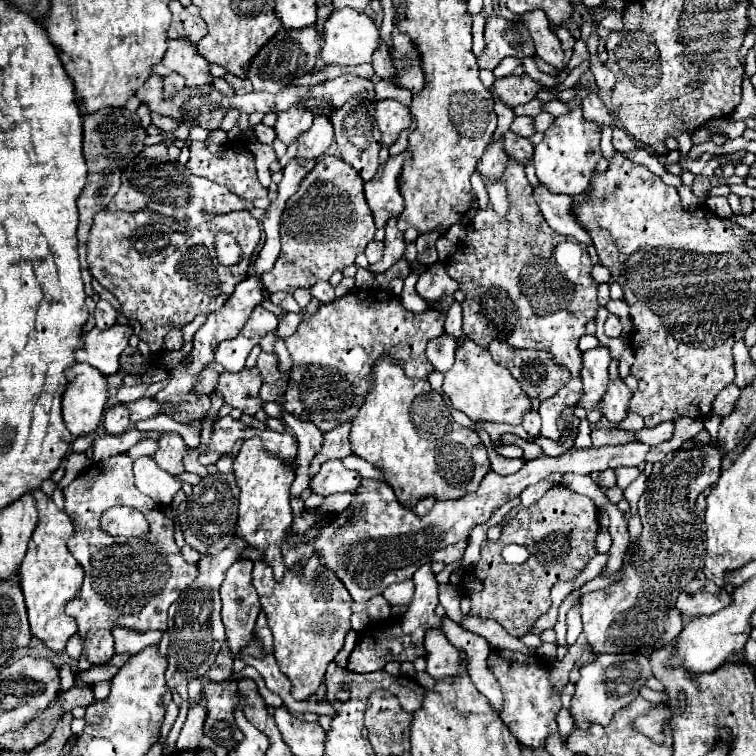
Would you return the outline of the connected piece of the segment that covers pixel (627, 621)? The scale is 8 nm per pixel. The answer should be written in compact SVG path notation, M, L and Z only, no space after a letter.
M689 442L653 464L647 490L639 500L643 532L627 548L621 578L605 590L587 592L581 598L583 634L595 654L653 654L673 644L683 628L675 608L675 592L703 568L705 520L699 516L695 500L719 480L719 474L721 452L713 444L695 446Z

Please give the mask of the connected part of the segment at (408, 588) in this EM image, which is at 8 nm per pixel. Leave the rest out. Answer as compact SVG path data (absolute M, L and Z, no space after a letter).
M401 582L397 584L397 588L387 588L387 592L383 592L383 596L389 600L389 604L411 604L413 598L413 584L411 582Z

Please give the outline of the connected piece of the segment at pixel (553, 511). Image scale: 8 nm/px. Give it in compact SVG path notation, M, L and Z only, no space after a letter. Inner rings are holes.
M553 486L535 504L531 504L527 508L521 506L517 516L503 526L503 534L497 542L489 542L489 546L485 546L485 540L483 540L481 560L477 562L475 568L465 572L465 576L477 578L483 584L483 588L479 592L467 590L467 596L471 598L471 614L479 616L479 618L497 620L511 636L527 634L531 630L531 626L535 624L535 620L551 608L551 598L549 598L551 586L559 580L577 578L577 574L585 568L585 564L595 556L595 536L597 536L597 532L599 532L599 522L597 522L597 506L593 504L593 500L587 498L587 496L581 496L581 494L577 494L577 492L573 492L565 486ZM507 544L525 546L531 552L531 558L525 564L507 564L501 558L501 550Z

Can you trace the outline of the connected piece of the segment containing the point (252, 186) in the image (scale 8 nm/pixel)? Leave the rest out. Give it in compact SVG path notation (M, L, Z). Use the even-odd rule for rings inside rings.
M191 142L189 144L189 152L191 152L191 158L189 158L189 162L185 166L187 166L187 170L191 174L205 176L205 178L209 178L215 184L223 184L233 194L237 194L239 198L245 198L249 202L267 196L267 188L263 188L259 184L259 180L257 180L257 170L255 170L253 154L247 148L243 148L243 146L227 146L227 150L223 150L219 154L213 154L213 152L207 150L205 142Z

